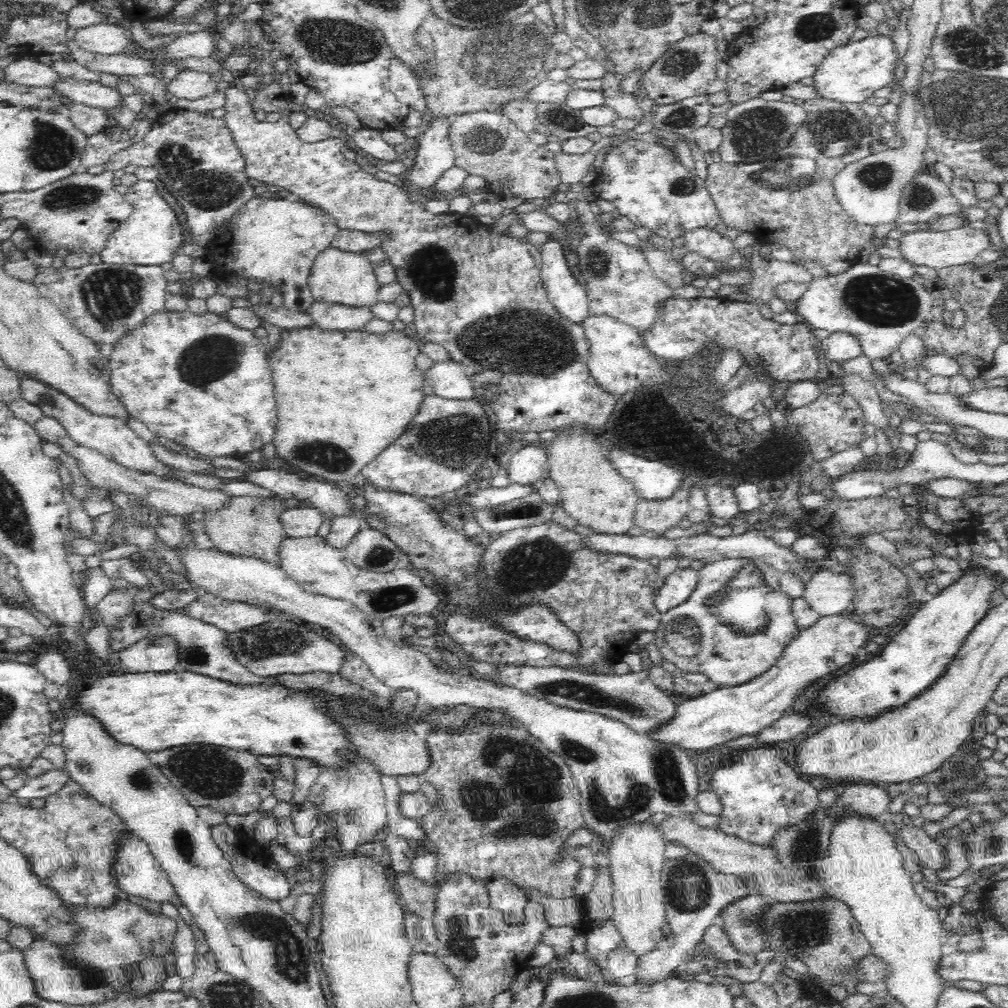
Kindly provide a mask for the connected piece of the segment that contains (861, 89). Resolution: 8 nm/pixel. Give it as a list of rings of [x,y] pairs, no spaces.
[[[891,36],[867,37],[847,46],[834,48],[818,66],[814,74],[812,89],[818,99],[847,104],[864,104],[877,90],[888,87],[895,77],[901,62],[896,59]]]

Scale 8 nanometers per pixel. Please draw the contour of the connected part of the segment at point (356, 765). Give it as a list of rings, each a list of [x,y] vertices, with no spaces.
[[[359,753],[355,755],[355,758],[359,761],[352,761],[352,766],[348,766],[348,769],[335,770],[335,772],[321,770],[315,786],[310,790],[309,799],[310,802],[316,804],[316,810],[320,812],[322,821],[319,831],[327,829],[328,834],[336,842],[340,842],[344,836],[342,828],[346,828],[348,824],[354,824],[356,828],[360,828],[357,844],[370,844],[374,842],[378,830],[384,828],[387,821],[385,792],[381,784],[382,775],[378,773],[375,766]]]

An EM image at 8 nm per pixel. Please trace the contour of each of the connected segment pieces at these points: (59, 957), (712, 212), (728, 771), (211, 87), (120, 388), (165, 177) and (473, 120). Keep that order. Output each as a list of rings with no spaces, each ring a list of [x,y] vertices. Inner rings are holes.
[[[116,900],[105,907],[61,902],[75,933],[67,943],[48,939],[40,933],[24,949],[24,959],[37,994],[50,1002],[72,1006],[98,1007],[116,1001],[133,982],[135,965],[148,958],[172,954],[177,922],[146,906]]]
[[[629,138],[620,145],[608,150],[602,163],[601,172],[590,186],[597,198],[603,198],[611,202],[619,214],[626,216],[636,226],[644,226],[652,233],[675,239],[695,228],[707,228],[724,235],[727,226],[720,218],[720,213],[712,199],[712,193],[705,187],[705,181],[696,175],[696,171],[690,170],[680,162],[676,150],[666,148],[656,142],[645,142],[639,139]]]
[[[781,745],[758,747],[740,756],[730,756],[730,760],[724,760],[724,766],[712,770],[708,790],[714,791],[722,801],[722,812],[718,818],[719,828],[722,831],[746,842],[767,846],[767,842],[781,826],[801,821],[819,805],[816,788],[807,780],[800,779],[800,776],[784,761],[783,755]]]
[[[183,70],[179,72],[175,80],[170,81],[168,92],[170,97],[174,96],[176,99],[200,100],[200,98],[206,98],[217,92],[217,82],[212,79],[209,72]]]
[[[188,309],[182,312],[164,310],[148,317],[140,326],[126,331],[120,335],[120,338],[116,339],[113,344],[113,351],[109,356],[110,386],[112,393],[116,394],[120,401],[126,405],[128,414],[143,422],[155,436],[169,438],[202,456],[234,456],[234,458],[240,458],[249,452],[260,450],[262,446],[266,446],[276,432],[276,402],[274,402],[274,394],[272,394],[272,372],[270,372],[266,358],[268,358],[268,347],[264,339],[256,337],[253,331],[236,328],[233,324],[226,322],[221,314],[208,311],[200,316]]]
[[[184,109],[164,111],[154,119],[146,136],[129,148],[114,154],[104,164],[114,172],[128,165],[151,167],[176,198],[186,214],[186,226],[195,235],[208,234],[222,227],[230,217],[251,198],[256,197],[254,186],[246,174],[246,162],[238,149],[232,131],[223,117],[214,117],[210,111]]]
[[[476,112],[456,117],[450,122],[448,138],[455,153],[456,168],[466,170],[468,175],[482,176],[487,182],[487,191],[495,193],[498,198],[512,196],[518,196],[522,200],[548,198],[554,194],[561,183],[555,154],[532,144],[524,132],[513,123],[512,119],[508,120],[504,113]]]

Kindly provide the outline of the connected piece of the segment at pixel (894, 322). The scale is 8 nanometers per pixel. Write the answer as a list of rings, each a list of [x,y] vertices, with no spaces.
[[[858,261],[841,274],[814,277],[804,297],[798,302],[798,317],[813,329],[820,328],[830,334],[846,333],[857,338],[866,358],[884,360],[908,335],[912,335],[916,328],[929,320],[934,305],[931,294],[912,277],[884,275],[870,263]]]

